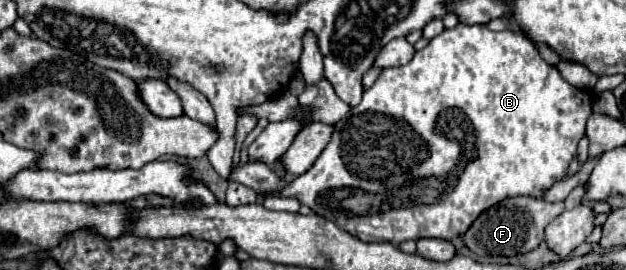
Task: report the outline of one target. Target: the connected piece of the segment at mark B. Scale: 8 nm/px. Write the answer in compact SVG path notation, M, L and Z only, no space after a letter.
M459 23L453 29L445 29L441 35L429 41L429 45L415 53L415 57L403 65L403 67L391 67L385 69L375 85L363 93L363 99L359 105L351 107L349 113L335 123L333 137L329 145L323 149L323 153L317 157L317 161L311 165L309 171L303 175L291 177L291 181L279 189L265 193L269 197L293 197L303 205L309 205L317 215L333 221L337 227L349 231L361 241L389 241L393 245L399 245L407 239L421 239L421 237L437 237L437 239L453 239L465 233L469 225L491 205L497 201L503 201L505 197L517 197L517 195L529 195L529 197L541 197L545 189L549 189L553 183L561 181L567 173L567 167L577 151L579 139L585 135L585 123L591 115L591 95L589 91L577 89L569 85L555 67L549 67L535 45L521 33L513 31L489 31L485 25L467 25Z

